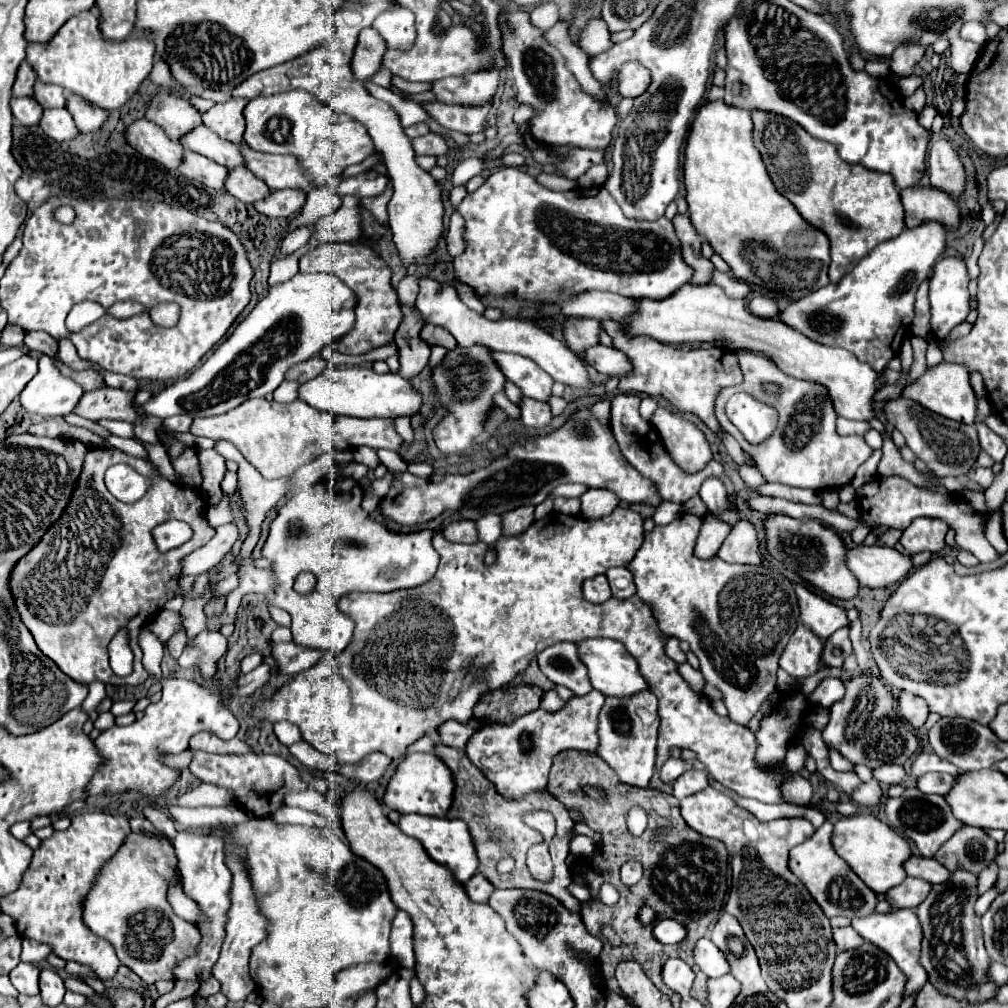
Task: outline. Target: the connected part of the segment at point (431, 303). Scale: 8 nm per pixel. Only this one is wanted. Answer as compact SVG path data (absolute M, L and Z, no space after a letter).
M420 278L420 292L416 298L416 308L420 310L422 318L428 324L436 324L452 332L456 342L460 346L472 346L472 344L482 344L488 346L490 350L498 352L512 352L526 356L534 360L544 372L548 372L556 382L562 382L566 386L572 386L576 390L588 390L592 386L592 378L586 370L586 366L580 362L580 358L570 352L560 340L556 340L552 334L542 330L540 326L526 322L526 320L516 320L516 318L500 318L500 320L488 320L482 314L476 314L470 310L466 304L462 304L456 288L448 284L440 284L430 278Z

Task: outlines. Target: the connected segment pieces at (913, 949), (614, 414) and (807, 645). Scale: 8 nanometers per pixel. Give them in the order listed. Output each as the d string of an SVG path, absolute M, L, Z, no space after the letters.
M892 910L886 914L870 914L866 918L852 918L852 928L870 944L882 948L896 964L898 968L906 974L906 992L904 998L916 994L922 990L922 986L928 982L926 970L920 966L918 956L920 956L920 942L922 942L922 928L920 922L914 914L914 910Z
M618 394L614 396L612 400L612 412L610 412L610 428L620 444L620 450L622 454L626 456L626 460L640 472L644 474L646 478L650 478L656 486L658 486L658 492L662 496L662 500L672 500L676 504L684 504L686 500L690 500L692 496L698 494L702 482L710 476L716 476L716 478L722 478L722 482L726 486L728 496L733 499L735 491L733 491L733 485L730 484L728 476L724 474L724 468L722 464L716 464L716 462L710 462L710 466L706 466L702 472L696 472L696 474L684 474L674 462L672 458L668 456L668 452L664 450L664 444L658 436L658 432L654 430L654 426L646 420L642 420L642 416L638 414L638 408L640 408L640 396L636 394Z
M798 626L780 656L780 668L802 680L818 670L822 642L804 626Z

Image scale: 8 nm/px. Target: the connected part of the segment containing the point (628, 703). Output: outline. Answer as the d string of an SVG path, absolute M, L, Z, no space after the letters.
M640 690L638 694L632 694L630 698L614 698L614 696L608 696L606 698L606 706L602 706L602 714L598 716L598 736L600 736L600 744L598 744L598 756L604 758L604 762L618 774L620 780L626 780L628 784L632 786L638 786L638 788L648 788L648 782L654 774L654 762L656 762L656 728L658 728L658 714L654 716L654 710L656 710L656 698L650 690Z

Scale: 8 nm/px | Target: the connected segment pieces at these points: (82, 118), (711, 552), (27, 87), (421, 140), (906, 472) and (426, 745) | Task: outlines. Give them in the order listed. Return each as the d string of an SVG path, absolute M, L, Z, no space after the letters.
M70 94L66 98L66 110L72 114L80 132L94 132L108 118L106 110L102 110L102 108L94 106L92 102L84 100L82 96L74 96L74 94Z
M706 516L702 520L702 528L700 528L700 534L698 534L698 540L696 540L696 546L694 546L694 554L702 560L714 558L728 534L730 534L728 524L720 522L712 516Z
M22 62L22 66L18 68L18 74L16 74L16 82L12 86L12 96L32 96L34 82L36 82L34 70L26 62Z
M430 132L430 134L426 134L426 136L418 136L418 138L414 138L414 140L410 140L412 142L412 146L414 146L414 152L420 156L420 154L430 154L430 156L442 156L442 154L446 154L446 142L438 136L438 134L434 134L434 132Z
M890 438L884 440L884 448L882 448L882 460L878 462L878 474L880 476L902 476L906 480L910 480L916 486L928 486L928 478L922 476L912 464L904 462L898 448L894 446L894 442Z
M424 736L422 740L414 742L414 744L406 750L406 754L414 754L414 752L432 752L432 750L434 750L434 746L436 746L436 740L432 740L432 738Z

